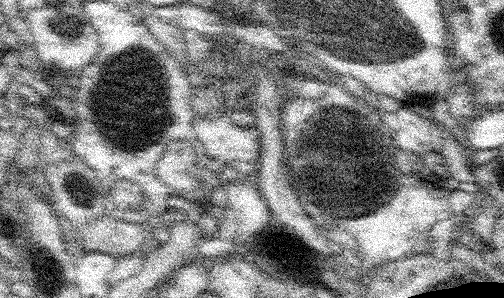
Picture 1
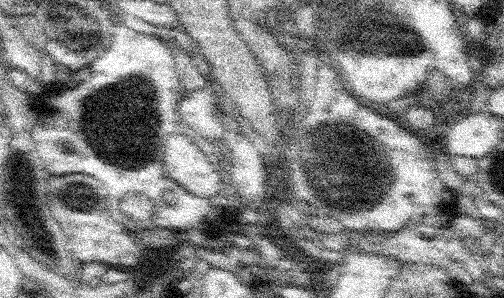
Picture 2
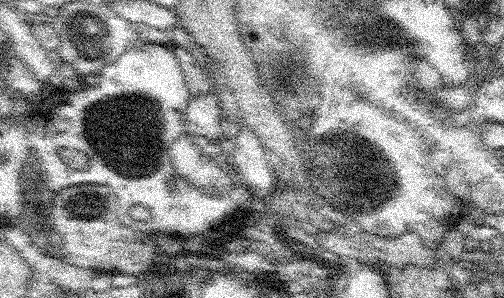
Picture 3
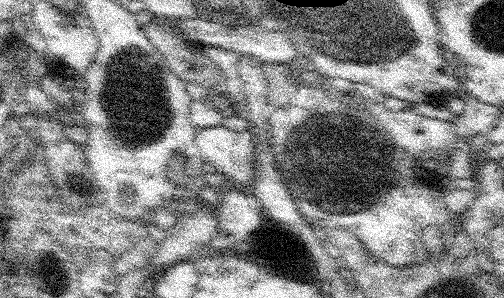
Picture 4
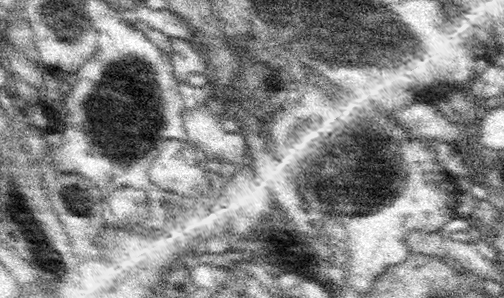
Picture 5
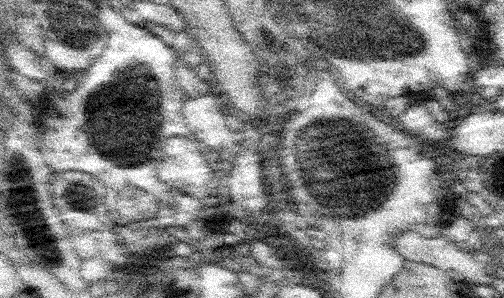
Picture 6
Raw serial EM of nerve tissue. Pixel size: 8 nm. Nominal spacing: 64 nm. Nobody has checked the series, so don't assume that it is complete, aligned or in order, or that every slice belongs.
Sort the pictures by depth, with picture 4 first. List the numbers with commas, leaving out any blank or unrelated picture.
4, 1, 5, 6, 2, 3

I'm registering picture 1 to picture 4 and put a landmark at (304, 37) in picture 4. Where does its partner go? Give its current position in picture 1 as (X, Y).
(305, 35)

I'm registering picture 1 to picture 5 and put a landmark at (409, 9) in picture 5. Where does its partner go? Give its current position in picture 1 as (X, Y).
(414, 8)

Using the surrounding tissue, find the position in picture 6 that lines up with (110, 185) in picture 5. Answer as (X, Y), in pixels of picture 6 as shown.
(114, 183)

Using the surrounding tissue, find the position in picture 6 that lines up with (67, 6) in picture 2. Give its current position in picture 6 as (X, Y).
(67, 6)

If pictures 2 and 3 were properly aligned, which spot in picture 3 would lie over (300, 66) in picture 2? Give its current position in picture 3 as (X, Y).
(304, 71)

